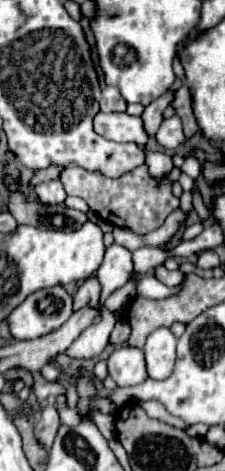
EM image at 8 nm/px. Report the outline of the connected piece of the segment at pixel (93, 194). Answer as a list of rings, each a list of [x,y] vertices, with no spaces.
[[[145,164],[115,180],[105,178],[101,174],[93,174],[79,166],[67,166],[65,170],[61,170],[59,180],[69,196],[83,198],[89,204],[89,208],[97,212],[105,222],[113,226],[129,228],[135,234],[147,234],[157,230],[165,222],[165,218],[179,206],[179,200],[171,194],[169,180],[165,178],[165,182],[159,186],[157,180],[149,176]]]

